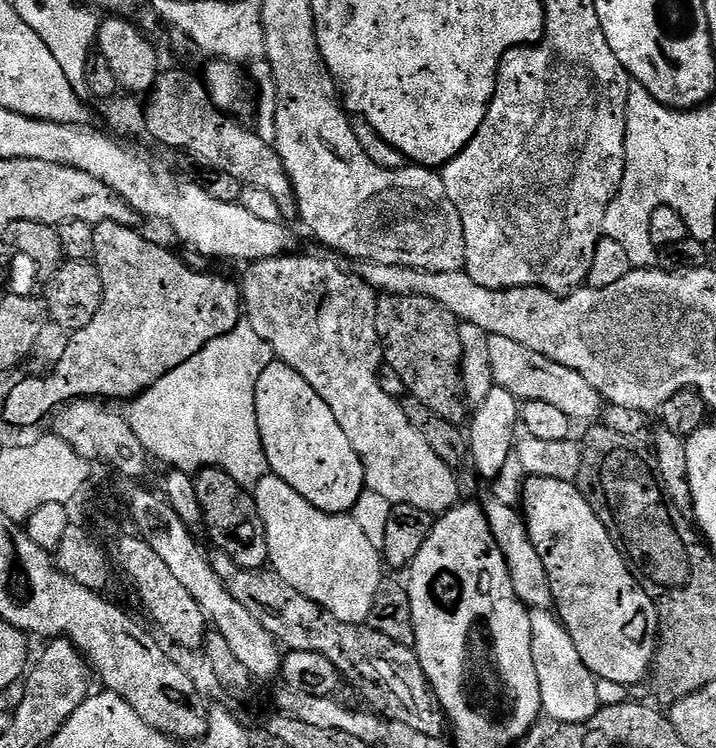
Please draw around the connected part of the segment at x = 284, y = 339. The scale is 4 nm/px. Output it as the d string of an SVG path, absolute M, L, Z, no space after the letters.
M296 255L274 256L247 265L248 273L242 279L242 308L246 322L254 326L258 338L272 347L273 357L298 370L298 374L318 390L318 398L330 406L334 418L338 418L338 426L342 426L346 438L350 438L350 446L354 446L362 462L367 491L382 494L382 498L393 505L414 506L433 514L450 511L462 500L457 473L442 462L442 458L430 450L426 438L410 426L410 418L406 418L401 401L387 395L379 386L384 350L380 347L376 317L378 293L355 271L347 272L339 259Z

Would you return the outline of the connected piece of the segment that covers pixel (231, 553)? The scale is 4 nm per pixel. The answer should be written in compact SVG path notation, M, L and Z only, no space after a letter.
M201 468L194 479L204 516L202 528L212 539L211 547L232 558L239 569L263 569L269 563L268 543L255 495L221 468Z

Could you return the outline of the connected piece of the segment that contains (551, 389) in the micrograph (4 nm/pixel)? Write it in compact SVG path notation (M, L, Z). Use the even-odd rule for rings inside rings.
M489 336L490 364L494 370L496 387L510 390L516 399L523 402L550 402L550 406L558 406L562 414L566 414L573 422L580 420L592 420L601 415L602 401L600 395L574 370L522 346L518 342L510 342L510 338L498 338Z

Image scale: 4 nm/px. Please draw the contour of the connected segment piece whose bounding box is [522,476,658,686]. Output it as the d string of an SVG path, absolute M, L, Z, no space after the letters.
M528 476L524 482L522 515L528 525L530 542L534 542L534 550L538 550L538 558L542 558L546 574L550 577L552 603L558 619L570 638L574 638L574 646L578 646L582 662L586 662L597 680L633 686L643 676L645 679L656 659L658 647L656 607L632 575L632 569L614 546L606 526L602 526L590 502L586 502L573 481Z

